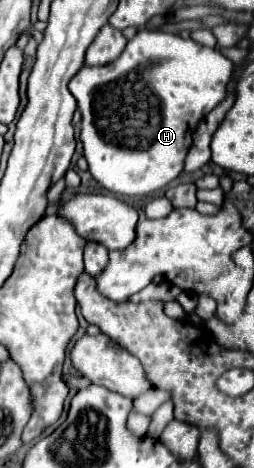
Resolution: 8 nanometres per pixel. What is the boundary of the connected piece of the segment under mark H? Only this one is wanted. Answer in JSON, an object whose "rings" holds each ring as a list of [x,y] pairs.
{"rings":[[[140,29],[122,51],[116,63],[104,67],[84,65],[70,81],[70,93],[78,101],[82,111],[82,143],[84,157],[90,165],[92,177],[108,191],[128,197],[146,197],[174,181],[182,169],[188,149],[192,147],[192,135],[206,113],[210,113],[226,97],[226,85],[232,75],[232,61],[226,59],[220,49],[212,49],[182,39],[174,33]]]}

